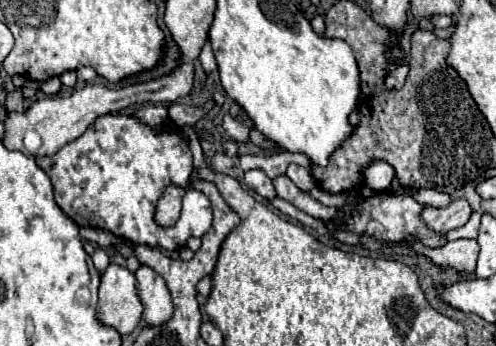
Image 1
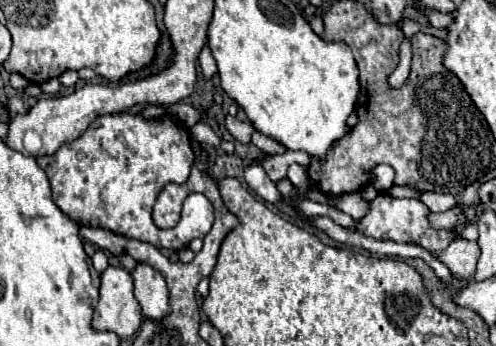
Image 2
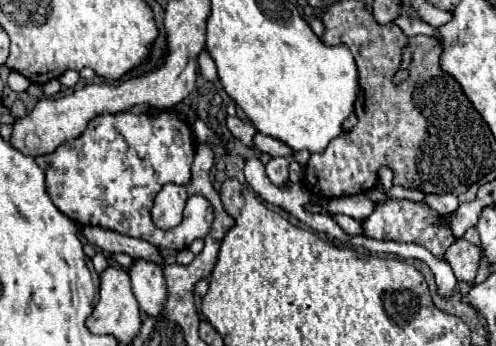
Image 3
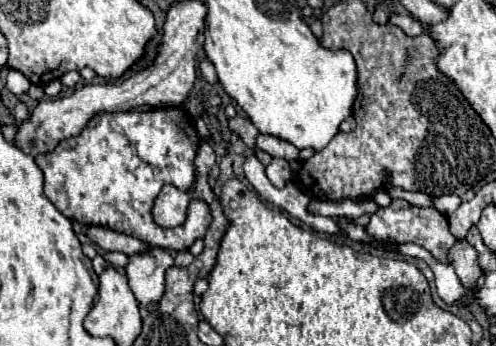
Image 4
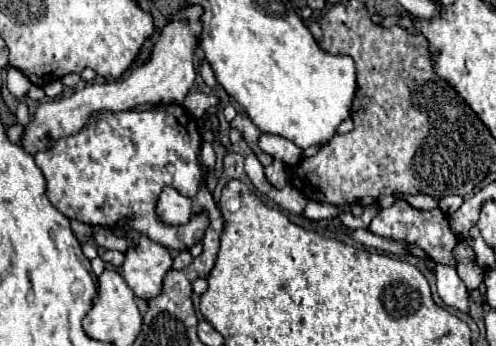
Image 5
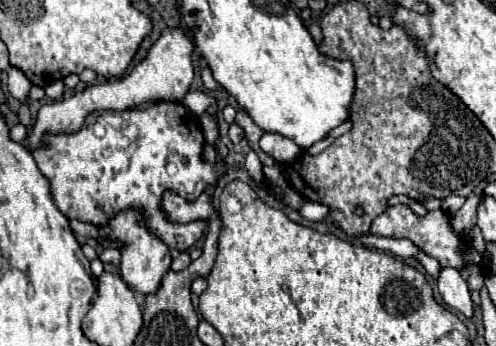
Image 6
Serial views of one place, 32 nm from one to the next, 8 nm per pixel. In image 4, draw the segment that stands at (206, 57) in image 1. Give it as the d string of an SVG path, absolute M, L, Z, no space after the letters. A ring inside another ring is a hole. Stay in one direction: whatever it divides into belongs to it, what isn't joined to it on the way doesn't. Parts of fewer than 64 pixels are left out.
M202 58L202 62L200 62L200 74L202 74L202 78L204 78L208 84L216 84L216 82L218 82L216 72L214 72L214 66L212 66L206 58Z

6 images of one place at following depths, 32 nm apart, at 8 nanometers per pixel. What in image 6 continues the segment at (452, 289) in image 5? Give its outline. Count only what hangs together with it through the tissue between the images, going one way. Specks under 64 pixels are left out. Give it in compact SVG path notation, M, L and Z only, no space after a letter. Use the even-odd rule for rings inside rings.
M442 268L440 276L438 276L438 290L444 298L444 302L452 308L456 308L458 312L462 312L466 318L474 316L474 308L472 308L472 298L470 298L470 290L466 280L462 278L462 274L456 268Z

